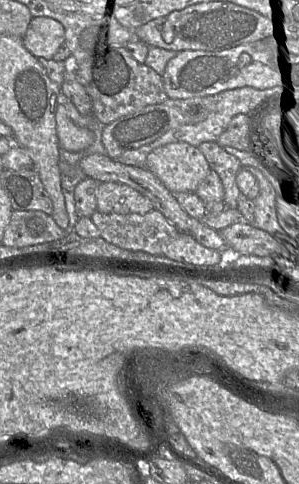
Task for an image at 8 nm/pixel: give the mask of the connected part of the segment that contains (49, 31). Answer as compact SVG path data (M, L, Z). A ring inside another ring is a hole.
M49 17L32 18L22 39L24 47L36 58L52 59L65 41L61 23Z

